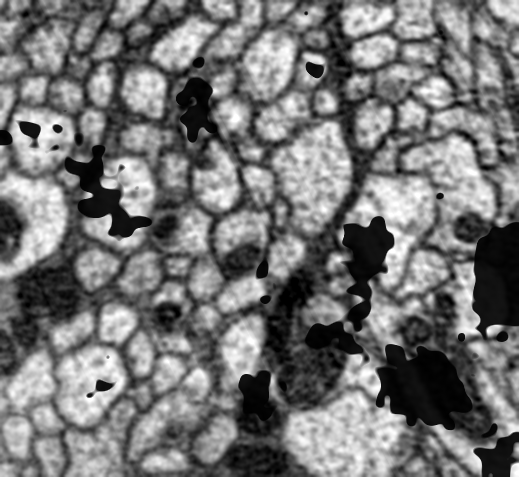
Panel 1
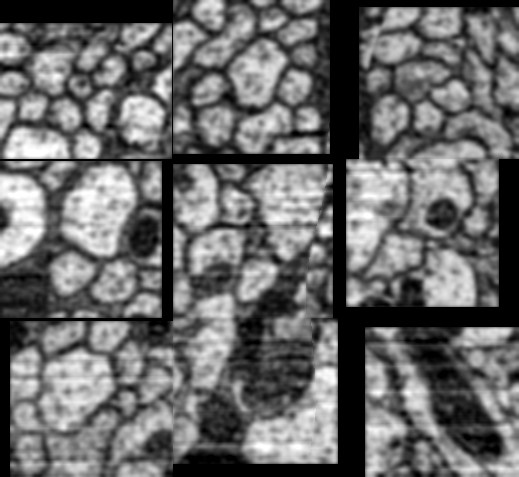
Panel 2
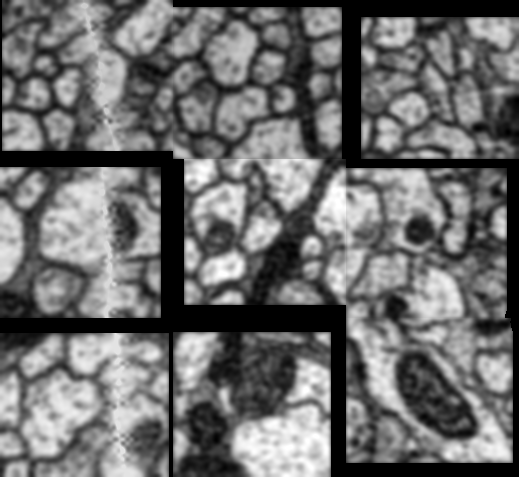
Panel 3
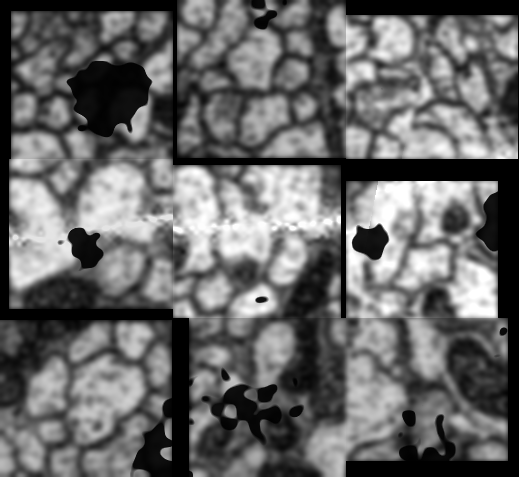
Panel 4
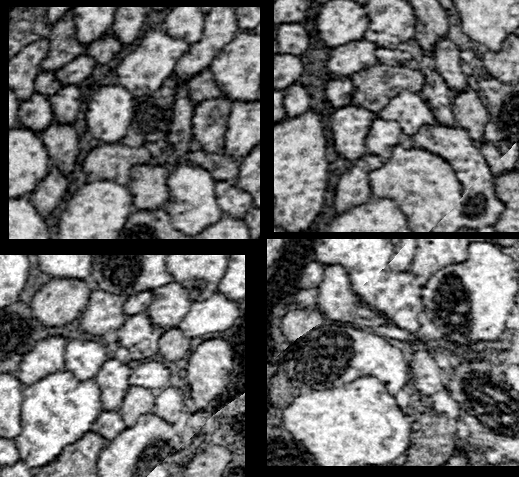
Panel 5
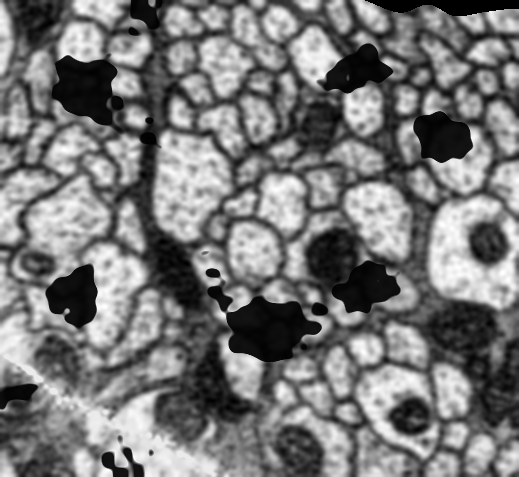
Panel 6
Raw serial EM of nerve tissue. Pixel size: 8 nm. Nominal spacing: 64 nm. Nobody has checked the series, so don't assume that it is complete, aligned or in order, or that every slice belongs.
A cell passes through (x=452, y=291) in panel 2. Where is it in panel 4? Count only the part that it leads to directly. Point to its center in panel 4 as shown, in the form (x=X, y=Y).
(x=455, y=313)

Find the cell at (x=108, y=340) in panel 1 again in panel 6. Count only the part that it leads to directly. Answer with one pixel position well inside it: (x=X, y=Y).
(x=365, y=348)

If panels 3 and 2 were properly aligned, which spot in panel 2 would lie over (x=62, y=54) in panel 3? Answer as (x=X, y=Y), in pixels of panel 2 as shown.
(x=98, y=69)

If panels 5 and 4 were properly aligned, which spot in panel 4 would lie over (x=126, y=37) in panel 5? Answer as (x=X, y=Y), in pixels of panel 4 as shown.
(x=148, y=31)

